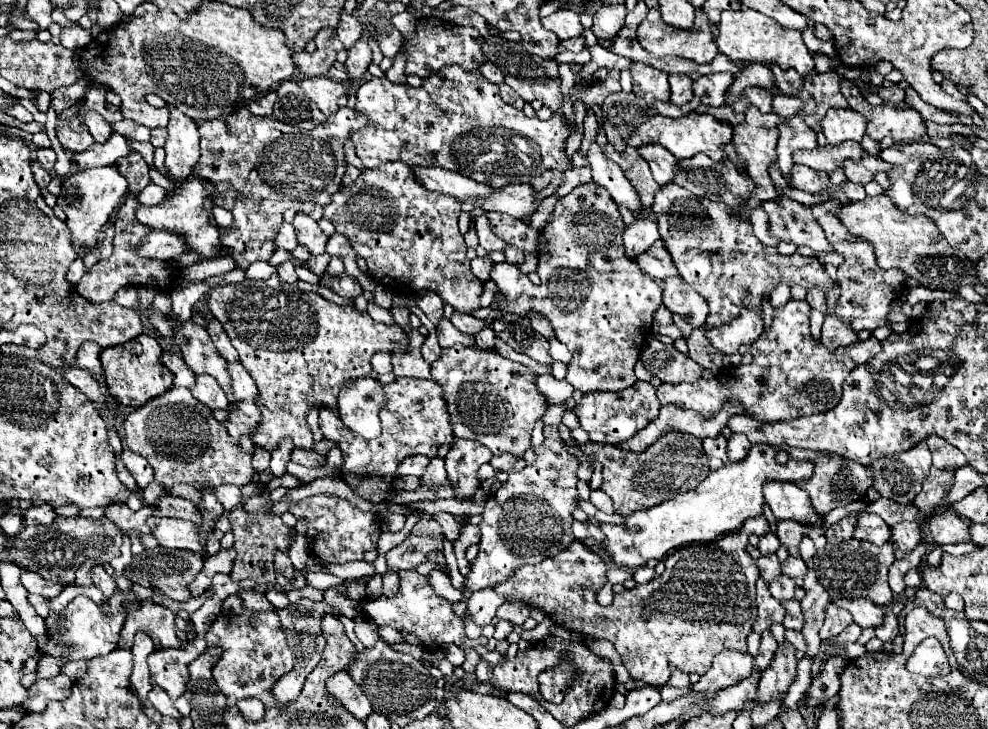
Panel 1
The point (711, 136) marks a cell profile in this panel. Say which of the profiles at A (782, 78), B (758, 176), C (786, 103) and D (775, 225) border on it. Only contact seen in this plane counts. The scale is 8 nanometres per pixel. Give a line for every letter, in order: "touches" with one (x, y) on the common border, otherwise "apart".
A: apart
B: touches (732, 133)
C: apart
D: apart

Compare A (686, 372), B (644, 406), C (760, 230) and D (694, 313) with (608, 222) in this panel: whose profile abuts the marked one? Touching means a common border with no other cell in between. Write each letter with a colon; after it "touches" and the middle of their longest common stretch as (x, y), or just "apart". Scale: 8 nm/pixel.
A: touches (642, 347)
B: touches (611, 391)
C: apart
D: touches (662, 293)

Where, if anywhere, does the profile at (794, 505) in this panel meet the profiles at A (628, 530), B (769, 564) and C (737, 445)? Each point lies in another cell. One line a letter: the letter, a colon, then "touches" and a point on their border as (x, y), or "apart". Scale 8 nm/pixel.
A: touches (773, 481)
B: apart
C: apart

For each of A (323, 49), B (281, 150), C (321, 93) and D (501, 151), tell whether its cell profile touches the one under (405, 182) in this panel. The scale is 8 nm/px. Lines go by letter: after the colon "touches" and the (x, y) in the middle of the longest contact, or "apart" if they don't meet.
A: apart
B: touches (331, 197)
C: apart
D: touches (389, 161)

